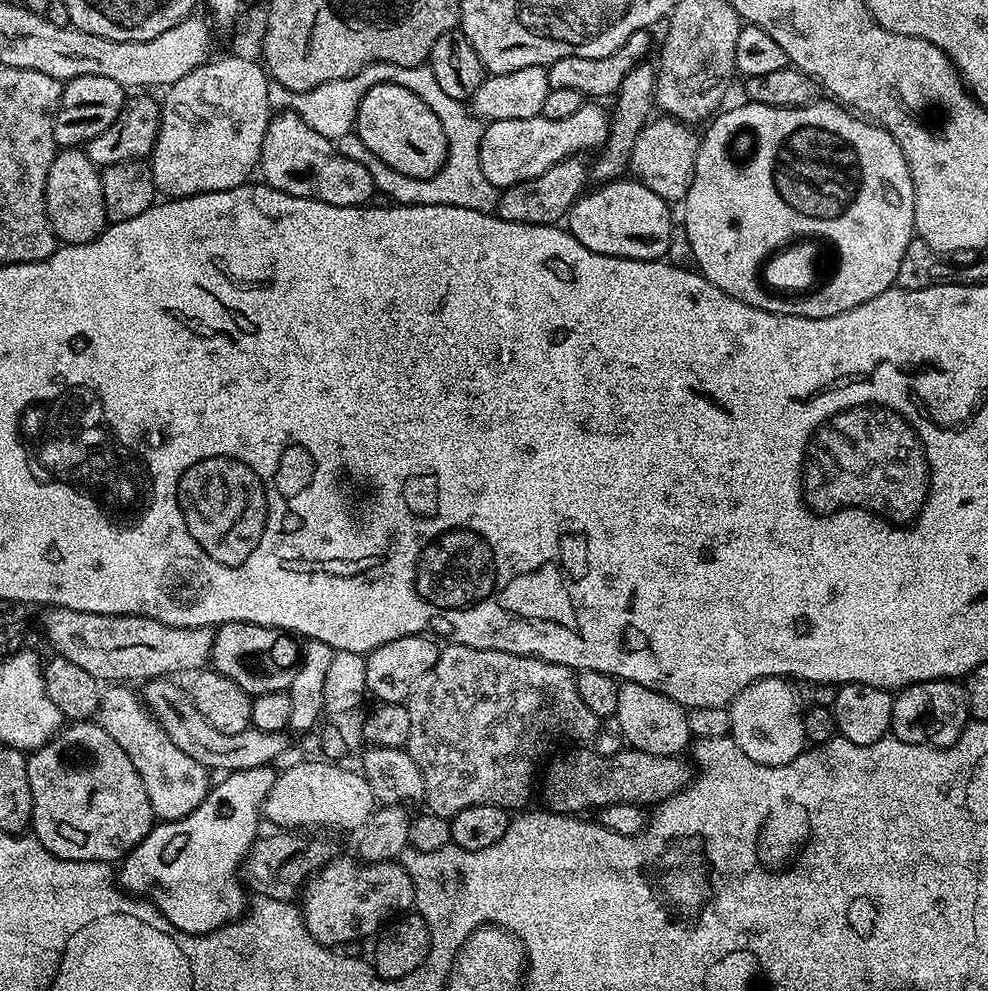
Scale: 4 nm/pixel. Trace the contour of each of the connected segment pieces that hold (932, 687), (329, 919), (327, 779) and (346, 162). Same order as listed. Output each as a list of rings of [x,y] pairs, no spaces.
[[[923,680],[917,684],[907,684],[895,693],[892,701],[890,732],[902,742],[931,744],[941,750],[956,744],[969,723],[964,685],[956,680]]]
[[[337,855],[309,876],[298,900],[306,930],[321,946],[344,946],[340,944],[379,933],[385,922],[407,913],[416,903],[414,882],[403,864],[396,860],[366,864],[349,856]]]
[[[323,758],[316,760],[304,760],[301,764],[292,764],[285,772],[277,775],[270,794],[264,799],[263,815],[280,830],[306,830],[302,828],[349,828],[355,830],[361,828],[376,811],[378,801],[376,795],[370,790],[367,776],[359,771],[351,772],[348,768],[340,768],[339,763],[329,762]]]
[[[277,111],[262,138],[258,172],[263,183],[298,198],[310,198],[339,208],[369,203],[377,191],[367,166],[341,154],[331,139],[312,130],[296,112]]]

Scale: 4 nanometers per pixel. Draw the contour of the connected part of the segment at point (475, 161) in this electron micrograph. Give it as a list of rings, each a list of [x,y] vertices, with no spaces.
[[[450,94],[444,96],[444,104],[448,104],[448,157],[434,173],[436,184],[396,184],[396,192],[392,192],[387,199],[396,206],[458,206],[466,210],[495,213],[498,189],[486,178],[486,174],[482,174],[480,165],[485,121],[471,111],[465,101],[450,98]]]

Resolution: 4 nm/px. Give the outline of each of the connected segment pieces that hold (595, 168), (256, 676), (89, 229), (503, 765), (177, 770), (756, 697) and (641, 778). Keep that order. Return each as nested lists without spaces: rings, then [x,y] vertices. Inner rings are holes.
[[[645,62],[630,70],[616,92],[614,103],[610,108],[610,123],[608,126],[608,141],[599,149],[596,161],[591,161],[590,176],[593,181],[607,182],[623,177],[629,171],[632,163],[634,142],[638,142],[638,134],[648,123],[654,112],[656,103],[657,69],[651,63]]]
[[[232,620],[229,624],[219,625],[215,634],[210,661],[215,671],[230,678],[230,682],[242,686],[242,690],[246,690],[251,697],[287,692],[290,682],[294,682],[296,669],[300,666],[301,649],[301,645],[287,631]]]
[[[79,147],[57,151],[46,178],[46,214],[57,241],[85,244],[96,239],[106,227],[101,169],[90,162],[87,151]]]
[[[451,642],[445,643],[445,645],[440,648],[440,657],[434,662],[432,669],[426,674],[422,674],[422,678],[418,678],[418,682],[410,690],[406,701],[406,707],[410,714],[410,738],[406,745],[406,751],[410,754],[410,758],[414,758],[414,762],[424,779],[423,803],[426,805],[427,811],[434,813],[435,816],[445,818],[456,816],[458,810],[466,810],[466,806],[482,806],[483,804],[493,804],[509,810],[523,809],[527,805],[524,803],[532,796],[532,779],[535,776],[537,779],[538,776],[536,763],[540,759],[543,761],[553,751],[551,748],[555,744],[562,743],[563,740],[588,742],[588,739],[596,732],[598,717],[588,709],[586,702],[582,702],[576,685],[576,672],[573,669],[554,662],[540,660],[537,656],[519,656],[502,650],[482,650],[474,646],[462,646]]]
[[[108,686],[103,689],[98,723],[104,727],[106,734],[110,734],[110,738],[114,738],[114,742],[118,742],[118,746],[122,746],[122,750],[126,750],[126,758],[130,758],[130,762],[134,762],[134,770],[138,770],[138,778],[142,778],[142,786],[146,786],[146,798],[150,798],[153,817],[166,821],[189,816],[206,798],[210,787],[209,769],[194,762],[194,758],[190,758],[190,754],[186,754],[186,750],[178,750],[178,746],[174,746],[174,742],[170,742],[168,731],[156,721],[156,717],[144,705],[141,693],[137,689],[135,692],[132,688],[135,687]]]
[[[767,676],[743,688],[730,705],[732,713],[731,738],[750,758],[768,768],[782,766],[805,751],[804,712],[795,687],[787,679]]]
[[[588,746],[573,748],[576,748],[573,752],[553,755],[547,761],[548,769],[542,772],[544,800],[556,812],[584,812],[587,808],[597,810],[614,803],[663,805],[671,796],[691,784],[694,775],[693,765],[683,755],[646,754],[628,746],[625,752],[603,756],[600,752],[591,752]]]

